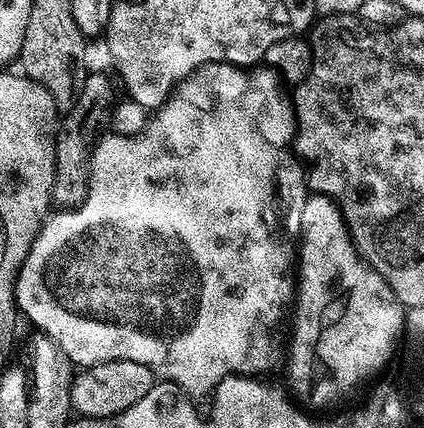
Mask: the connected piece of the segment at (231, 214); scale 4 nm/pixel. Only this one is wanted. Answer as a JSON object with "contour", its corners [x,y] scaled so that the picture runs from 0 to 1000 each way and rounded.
{"contour":[[[502,147],[495,152],[476,152],[460,161],[446,180],[436,180],[413,208],[406,210],[403,227],[366,257],[347,276],[340,301],[325,313],[278,313],[257,308],[252,315],[238,318],[236,327],[217,348],[217,362],[208,369],[208,453],[196,474],[186,484],[167,493],[146,493],[137,507],[116,505],[92,535],[92,544],[78,572],[71,577],[68,593],[61,596],[59,612],[40,643],[38,661],[38,717],[50,734],[66,738],[66,750],[106,787],[116,787],[120,797],[142,815],[144,825],[153,825],[170,841],[172,855],[205,857],[210,853],[238,853],[252,843],[304,843],[307,848],[330,848],[335,857],[344,857],[380,893],[394,895],[413,904],[427,921],[441,923],[446,930],[481,928],[502,916],[514,895],[545,883],[550,876],[592,876],[590,871],[623,871],[630,862],[642,862],[651,850],[663,850],[665,825],[660,834],[660,813],[675,806],[675,769],[651,759],[670,738],[682,738],[684,724],[693,713],[693,696],[703,673],[703,647],[693,631],[703,619],[703,565],[708,563],[708,523],[712,521],[712,484],[717,470],[731,458],[731,444],[722,430],[722,404],[712,393],[710,379],[703,374],[693,348],[693,322],[698,318],[698,269],[689,250],[682,220],[670,217],[672,201],[658,180],[630,157],[575,159],[545,147]]]}

